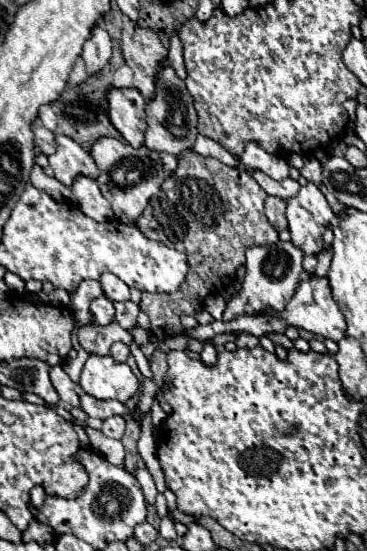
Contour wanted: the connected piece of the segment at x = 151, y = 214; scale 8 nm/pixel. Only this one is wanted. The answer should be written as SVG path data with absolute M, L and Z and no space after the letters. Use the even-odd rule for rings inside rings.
M193 150L183 152L183 156L177 158L179 166L177 170L161 184L159 194L149 202L145 212L139 218L139 230L149 240L159 240L161 244L167 244L169 248L175 248L187 256L189 272L185 276L185 282L179 286L177 292L171 294L151 294L141 292L141 310L147 312L153 326L167 326L171 332L179 334L183 330L179 316L189 314L193 316L195 310L201 310L205 304L205 298L211 294L219 294L223 288L235 282L237 270L245 264L245 250L253 244L275 244L279 240L279 232L271 228L265 212L263 212L263 200L265 192L259 188L259 184L243 170L225 166L223 162L215 158L205 158L195 154Z

